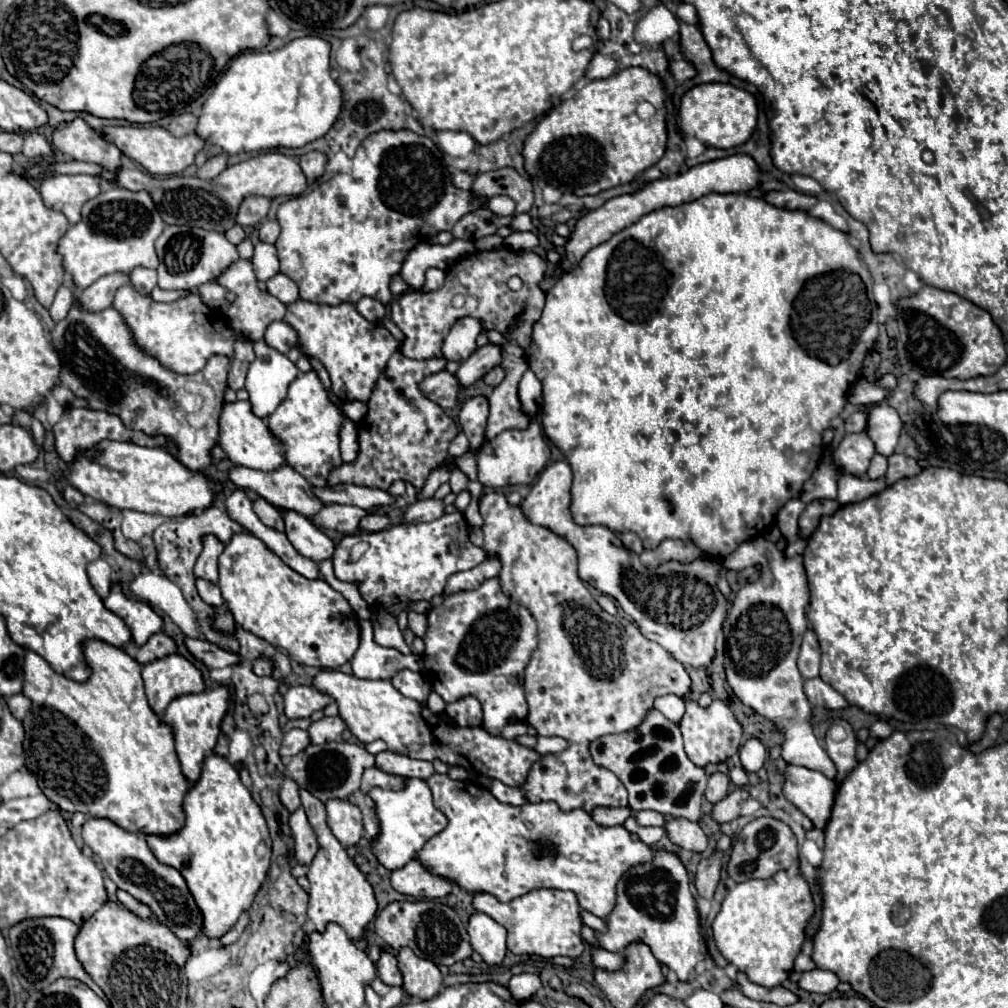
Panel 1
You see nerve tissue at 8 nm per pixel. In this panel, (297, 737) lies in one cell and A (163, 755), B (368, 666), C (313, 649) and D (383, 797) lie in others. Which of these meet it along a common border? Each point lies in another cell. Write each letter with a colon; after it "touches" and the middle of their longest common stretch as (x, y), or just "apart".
A: apart
B: apart
C: apart
D: apart

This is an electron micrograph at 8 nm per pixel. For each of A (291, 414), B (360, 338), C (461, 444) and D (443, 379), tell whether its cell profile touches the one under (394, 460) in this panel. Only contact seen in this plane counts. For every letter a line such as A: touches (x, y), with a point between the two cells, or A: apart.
A: touches (331, 470)
B: touches (381, 374)
C: touches (450, 443)
D: touches (424, 394)

